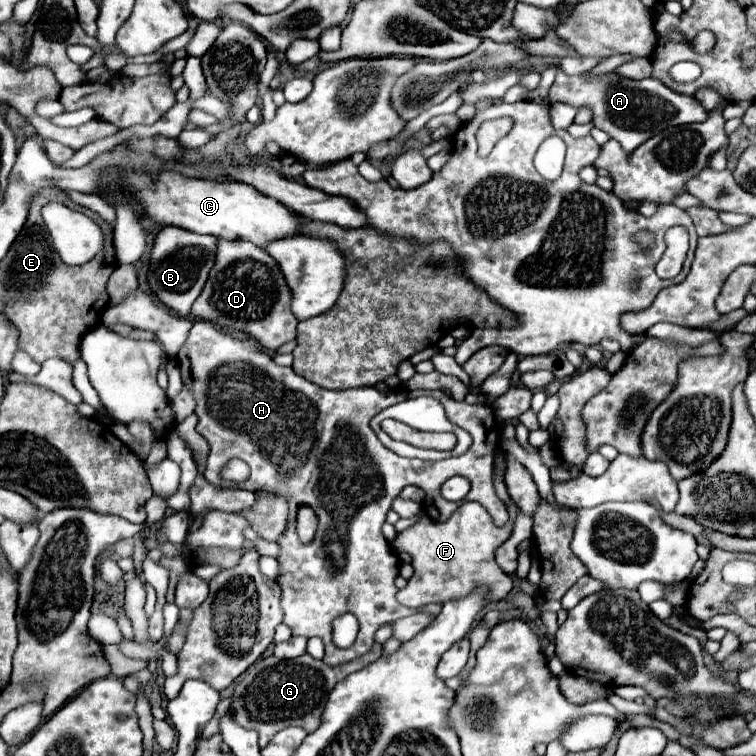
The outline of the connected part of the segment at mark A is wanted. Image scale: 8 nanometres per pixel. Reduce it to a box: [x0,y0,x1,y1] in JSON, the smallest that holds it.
[549,68,707,152]

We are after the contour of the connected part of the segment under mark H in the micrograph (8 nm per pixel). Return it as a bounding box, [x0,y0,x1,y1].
[179,320,509,666]

